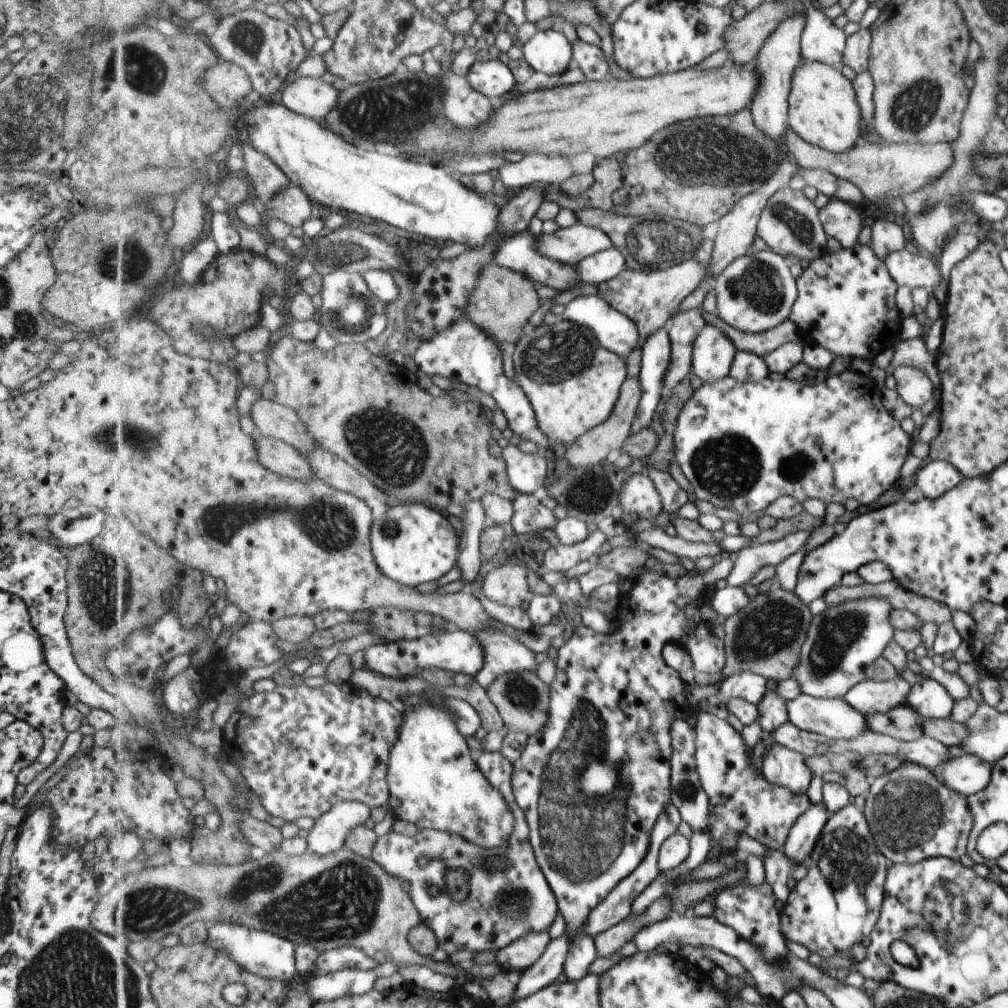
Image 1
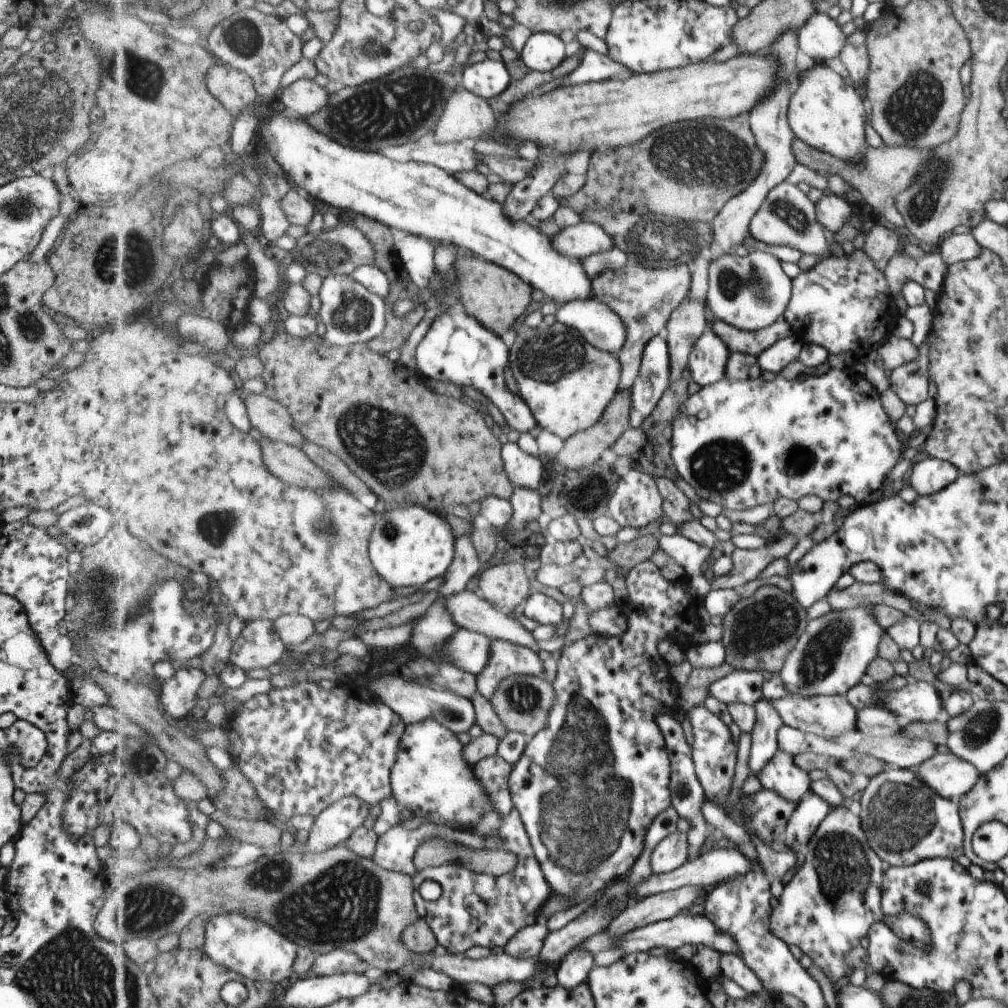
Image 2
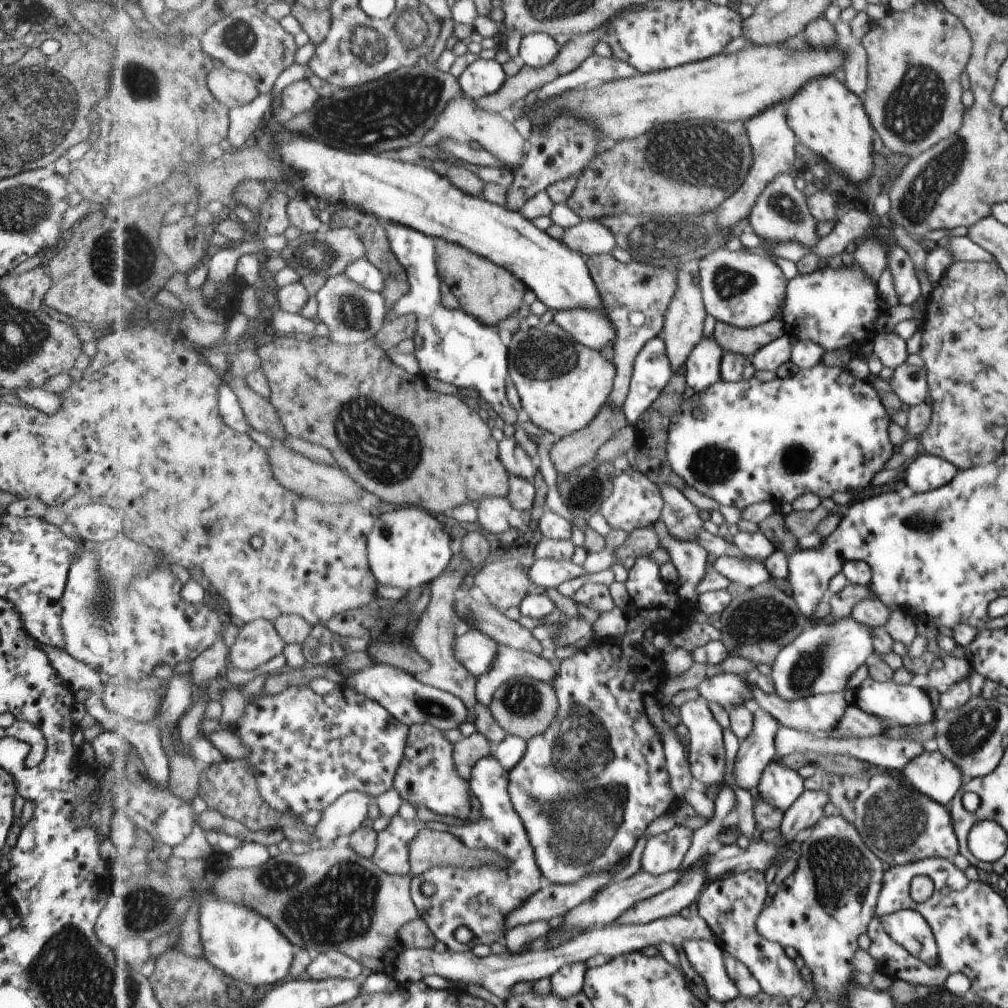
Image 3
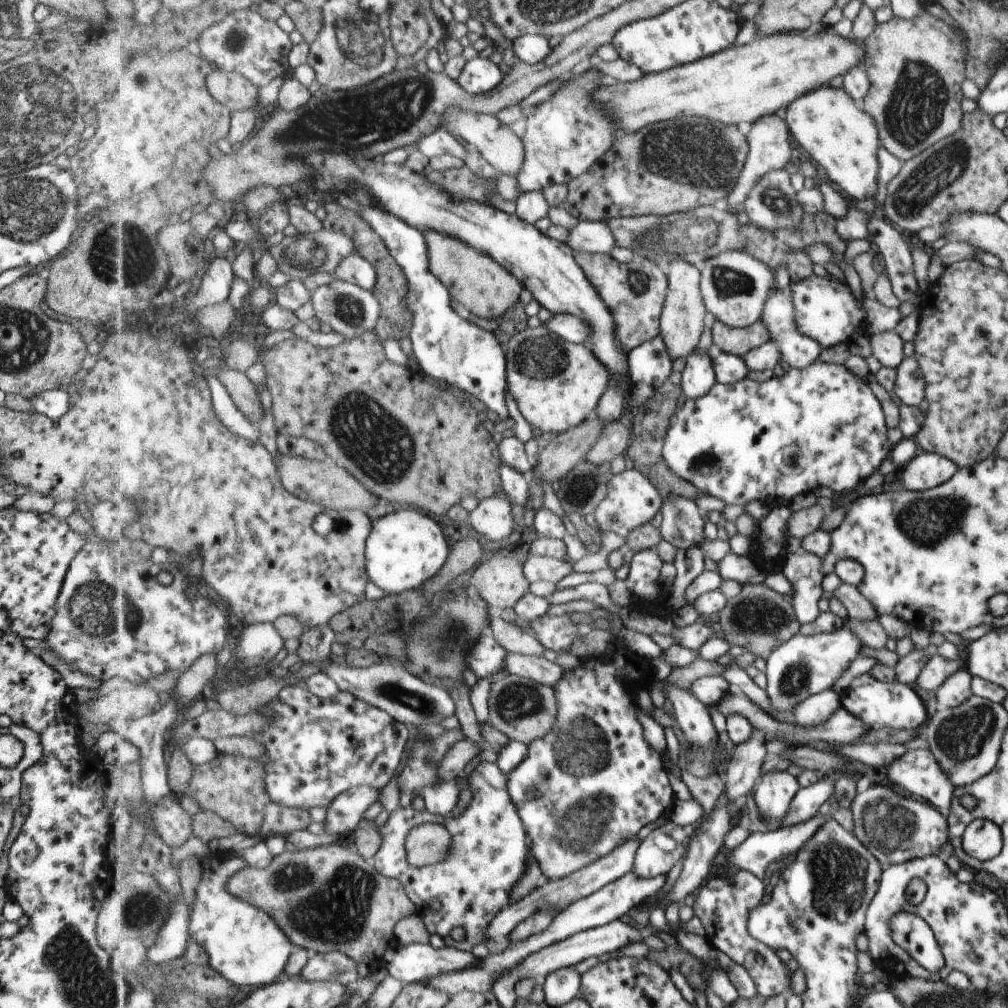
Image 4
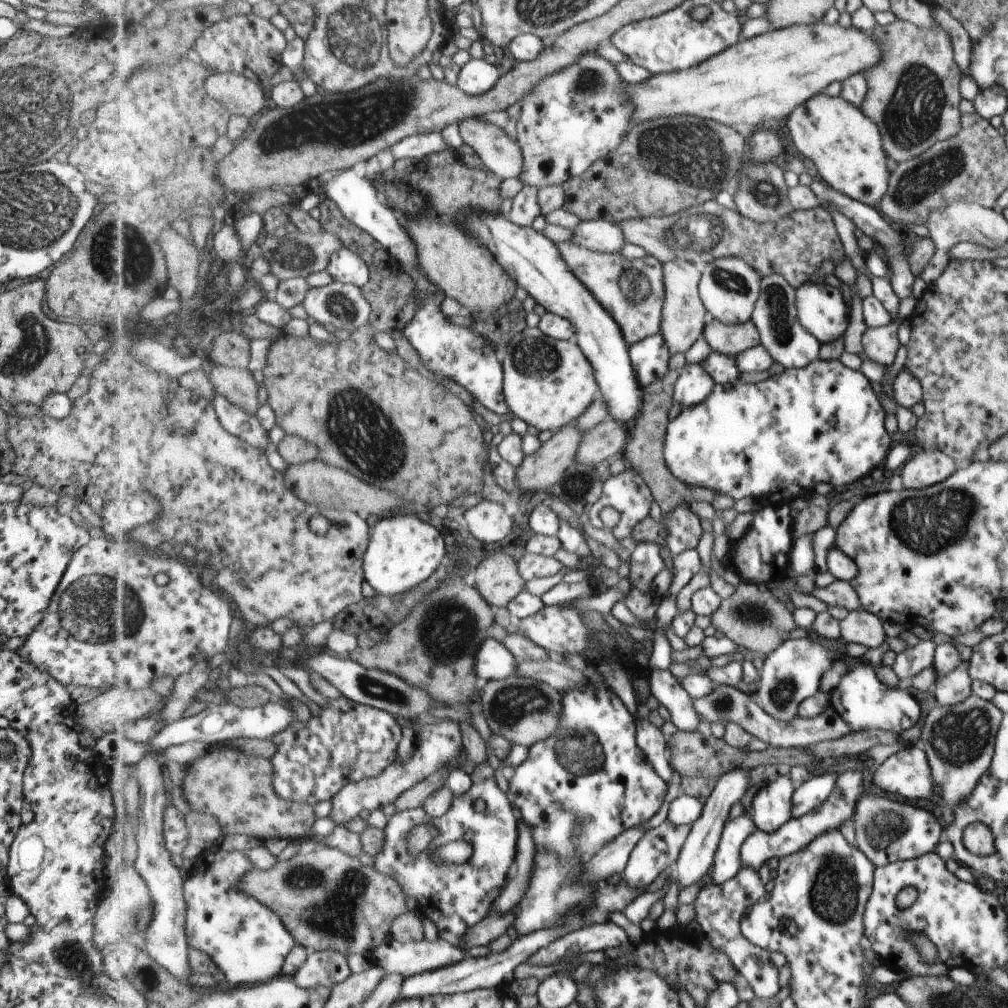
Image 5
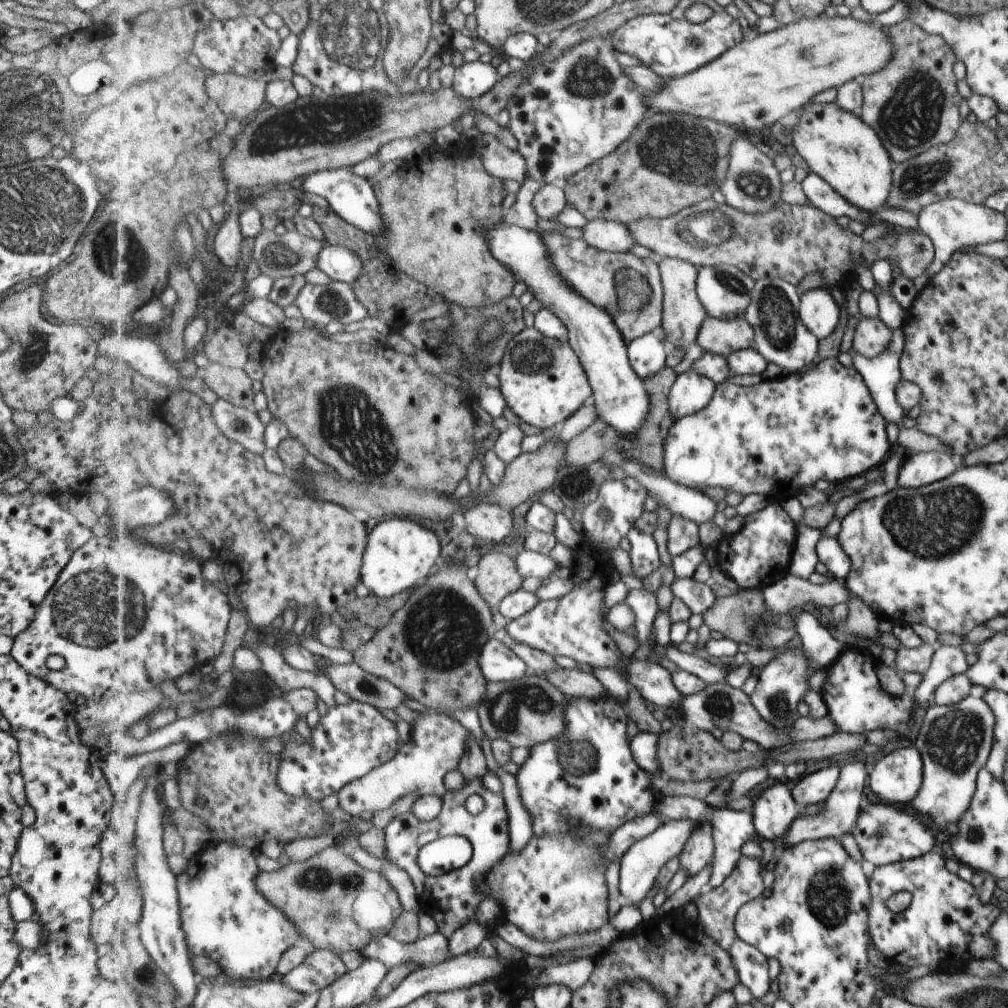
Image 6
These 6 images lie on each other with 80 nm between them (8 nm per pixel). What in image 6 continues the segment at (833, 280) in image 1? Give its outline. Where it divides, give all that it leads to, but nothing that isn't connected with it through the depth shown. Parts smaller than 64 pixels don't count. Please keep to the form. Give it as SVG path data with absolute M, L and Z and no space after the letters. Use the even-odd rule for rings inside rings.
M816 287L799 293L798 315L803 326L816 336L825 339L835 332L839 308L825 287Z

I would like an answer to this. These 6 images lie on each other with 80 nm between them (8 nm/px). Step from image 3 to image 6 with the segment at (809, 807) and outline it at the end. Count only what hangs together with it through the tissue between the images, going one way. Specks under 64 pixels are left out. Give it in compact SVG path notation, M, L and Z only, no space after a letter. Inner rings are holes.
M834 765L805 775L792 783L793 788L790 793L800 811L809 805L819 806L830 795L839 771L840 769Z

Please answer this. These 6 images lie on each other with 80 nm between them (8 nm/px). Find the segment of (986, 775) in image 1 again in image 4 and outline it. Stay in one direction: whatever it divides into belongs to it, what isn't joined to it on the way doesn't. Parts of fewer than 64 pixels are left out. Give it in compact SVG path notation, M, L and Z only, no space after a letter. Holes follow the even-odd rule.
M929 749L905 751L887 768L888 781L927 800L947 816L955 786Z

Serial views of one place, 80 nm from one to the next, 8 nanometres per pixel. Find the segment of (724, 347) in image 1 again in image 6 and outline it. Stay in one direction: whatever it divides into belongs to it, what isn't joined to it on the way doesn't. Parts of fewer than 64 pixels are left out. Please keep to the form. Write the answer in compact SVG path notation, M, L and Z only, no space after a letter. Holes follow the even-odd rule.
M690 368L678 375L669 399L673 422L705 408L716 390L716 382L695 369Z

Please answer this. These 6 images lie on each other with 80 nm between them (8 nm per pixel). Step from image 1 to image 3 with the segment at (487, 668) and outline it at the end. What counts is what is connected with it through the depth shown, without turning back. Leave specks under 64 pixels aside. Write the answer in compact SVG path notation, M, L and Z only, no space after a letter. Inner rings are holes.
M499 645L497 662L493 668L475 684L475 699L485 706L490 706L494 692L515 677L531 677L535 680L553 683L557 676L557 666L534 652Z

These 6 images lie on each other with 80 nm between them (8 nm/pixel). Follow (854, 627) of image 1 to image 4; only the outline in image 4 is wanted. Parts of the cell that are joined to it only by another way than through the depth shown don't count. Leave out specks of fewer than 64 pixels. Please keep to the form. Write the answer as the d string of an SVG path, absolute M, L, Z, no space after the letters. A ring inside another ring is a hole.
M841 625L833 632L798 632L787 642L779 645L778 649L766 660L765 672L768 676L766 691L778 711L791 710L798 702L808 696L831 689L831 685L843 672L851 661L861 656L862 640L845 625Z

